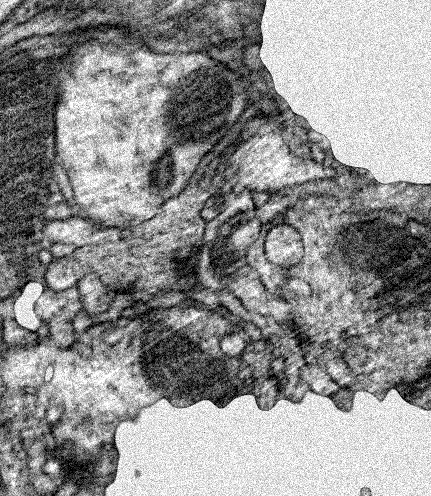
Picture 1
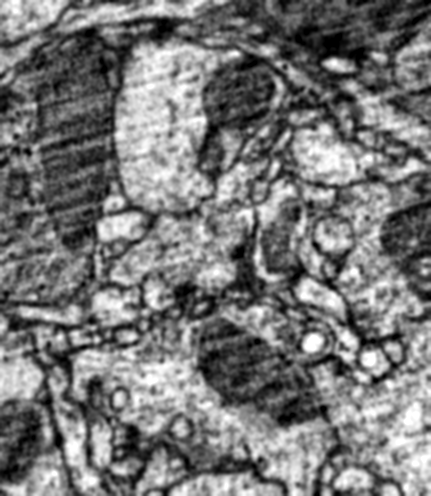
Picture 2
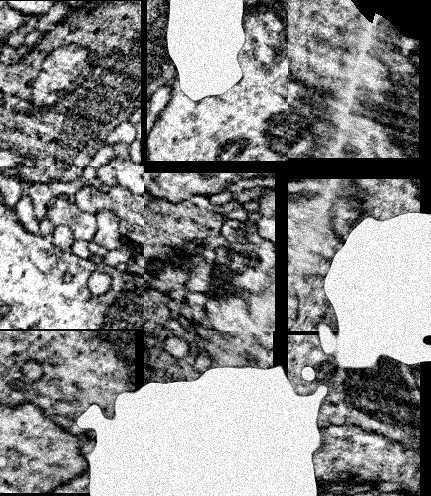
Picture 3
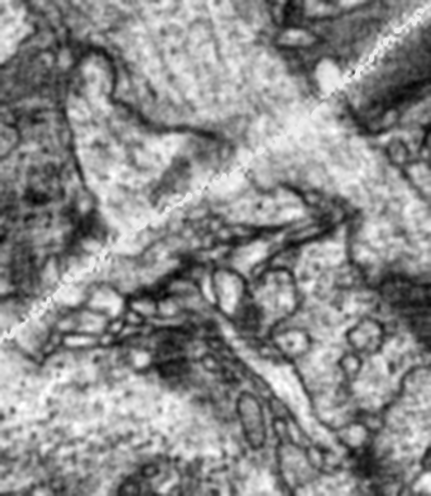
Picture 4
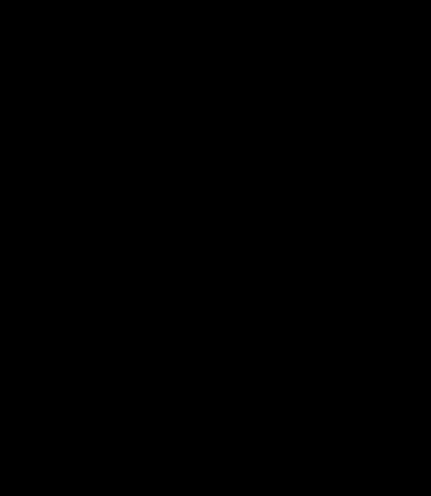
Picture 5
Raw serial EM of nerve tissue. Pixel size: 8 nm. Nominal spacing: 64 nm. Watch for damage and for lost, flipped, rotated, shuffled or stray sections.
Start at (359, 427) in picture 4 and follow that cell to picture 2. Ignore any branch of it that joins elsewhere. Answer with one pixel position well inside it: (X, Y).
(373, 359)

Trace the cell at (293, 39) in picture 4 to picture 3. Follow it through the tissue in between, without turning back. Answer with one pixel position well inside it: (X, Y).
(396, 63)

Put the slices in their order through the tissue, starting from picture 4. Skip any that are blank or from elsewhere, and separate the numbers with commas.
4, 3, 1, 2

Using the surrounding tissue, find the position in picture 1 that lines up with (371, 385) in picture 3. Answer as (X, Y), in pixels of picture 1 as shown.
(411, 280)

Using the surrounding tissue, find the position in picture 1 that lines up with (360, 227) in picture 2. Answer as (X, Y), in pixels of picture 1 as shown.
(310, 237)

